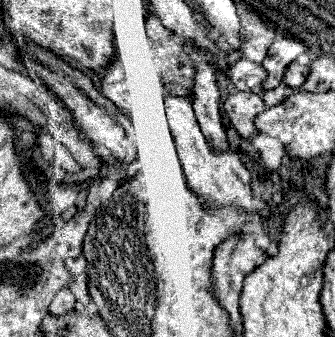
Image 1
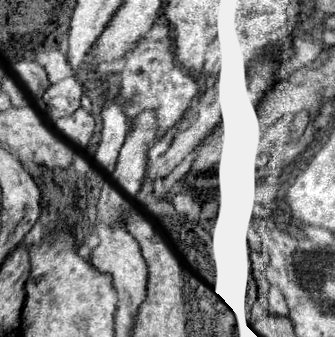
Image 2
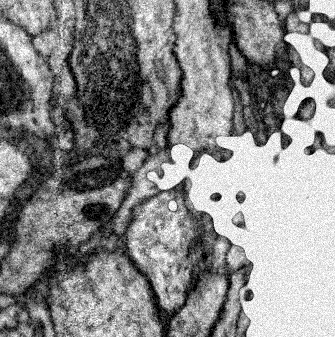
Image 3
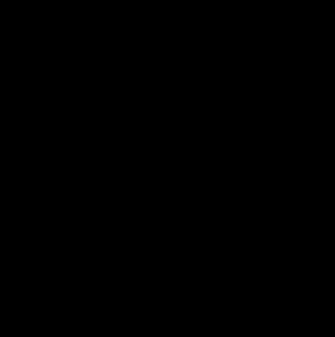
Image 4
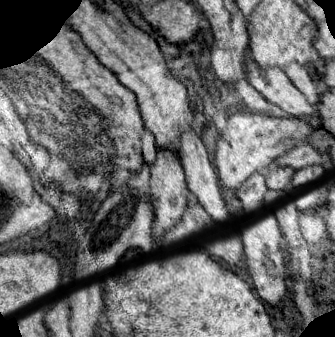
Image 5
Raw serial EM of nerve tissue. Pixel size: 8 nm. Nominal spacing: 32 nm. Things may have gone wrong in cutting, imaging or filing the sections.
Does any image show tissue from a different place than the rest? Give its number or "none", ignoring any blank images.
none

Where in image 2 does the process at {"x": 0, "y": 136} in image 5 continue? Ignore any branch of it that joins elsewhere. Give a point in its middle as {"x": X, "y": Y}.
{"x": 277, "y": 303}

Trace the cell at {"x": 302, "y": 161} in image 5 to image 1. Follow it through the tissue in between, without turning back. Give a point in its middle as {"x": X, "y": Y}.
{"x": 324, "y": 69}

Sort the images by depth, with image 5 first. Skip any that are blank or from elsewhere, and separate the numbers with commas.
5, 3, 2, 1

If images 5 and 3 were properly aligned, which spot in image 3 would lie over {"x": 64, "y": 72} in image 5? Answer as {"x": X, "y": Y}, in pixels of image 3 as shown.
{"x": 136, "y": 18}

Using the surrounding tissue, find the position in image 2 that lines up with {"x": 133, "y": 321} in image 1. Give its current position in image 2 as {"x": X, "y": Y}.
{"x": 205, "y": 309}

